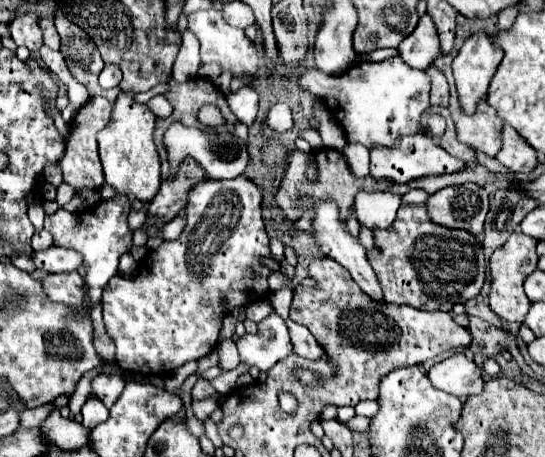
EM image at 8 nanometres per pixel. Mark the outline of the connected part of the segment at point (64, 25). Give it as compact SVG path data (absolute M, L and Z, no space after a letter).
M57 16L57 18L55 18L55 28L57 28L59 36L61 36L61 54L63 54L65 62L67 62L67 66L69 66L73 78L75 78L77 82L81 82L81 84L89 90L89 96L107 96L107 100L113 102L113 100L117 98L117 94L121 92L121 89L120 87L113 88L113 90L103 90L103 88L99 88L97 76L99 76L99 72L103 70L103 60L101 60L101 56L99 56L99 50L95 48L95 42L87 36L87 32L83 32L77 24L73 24L71 20L67 20L65 16Z

